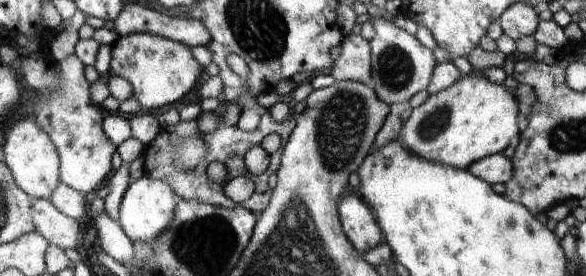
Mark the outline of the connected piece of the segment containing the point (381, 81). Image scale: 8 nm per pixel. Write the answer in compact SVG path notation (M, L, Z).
M370 17L369 21L373 23L376 32L373 40L370 40L370 78L373 82L373 92L380 101L388 105L407 102L417 92L428 87L434 66L437 64L433 51L423 46L415 35L397 28L394 23L375 20L373 17Z

